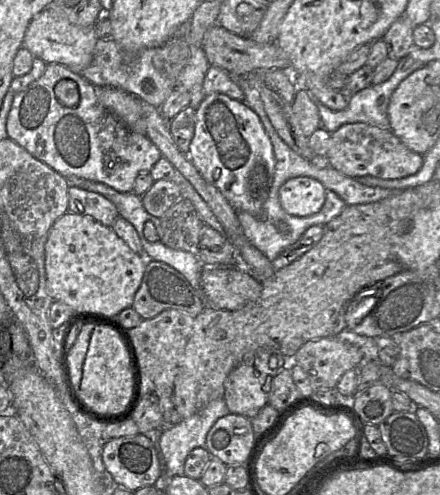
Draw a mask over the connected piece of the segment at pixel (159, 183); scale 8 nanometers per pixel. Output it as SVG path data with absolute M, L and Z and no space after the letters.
M157 180L141 196L141 201L149 214L160 218L180 198L180 187L176 181Z

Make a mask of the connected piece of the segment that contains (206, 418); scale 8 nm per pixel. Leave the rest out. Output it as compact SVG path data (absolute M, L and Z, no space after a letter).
M216 399L209 402L205 407L194 413L189 418L171 428L162 428L154 434L144 434L153 436L157 445L157 450L163 461L163 479L173 478L177 475L184 475L184 464L189 453L197 447L205 447L206 436L210 428L221 417L231 413L224 399Z

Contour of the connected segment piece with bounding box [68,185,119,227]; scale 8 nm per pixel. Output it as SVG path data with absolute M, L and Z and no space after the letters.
M71 185L68 188L68 212L89 215L107 227L111 227L119 216L116 206L101 194Z

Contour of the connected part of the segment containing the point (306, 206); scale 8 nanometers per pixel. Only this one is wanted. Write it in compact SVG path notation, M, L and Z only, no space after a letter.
M299 176L285 181L279 189L279 201L283 210L293 216L307 217L318 213L326 197L327 189L318 180Z

